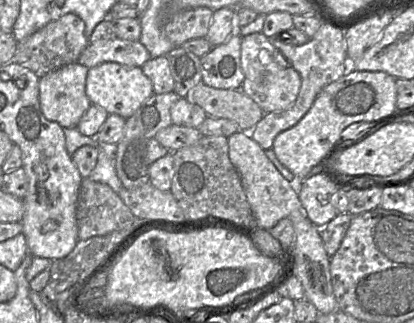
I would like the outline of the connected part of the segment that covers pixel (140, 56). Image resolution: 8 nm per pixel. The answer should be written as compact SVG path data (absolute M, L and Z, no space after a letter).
M115 38L107 42L89 44L77 63L89 69L102 63L119 63L141 68L149 59L151 56L148 50L139 41Z

